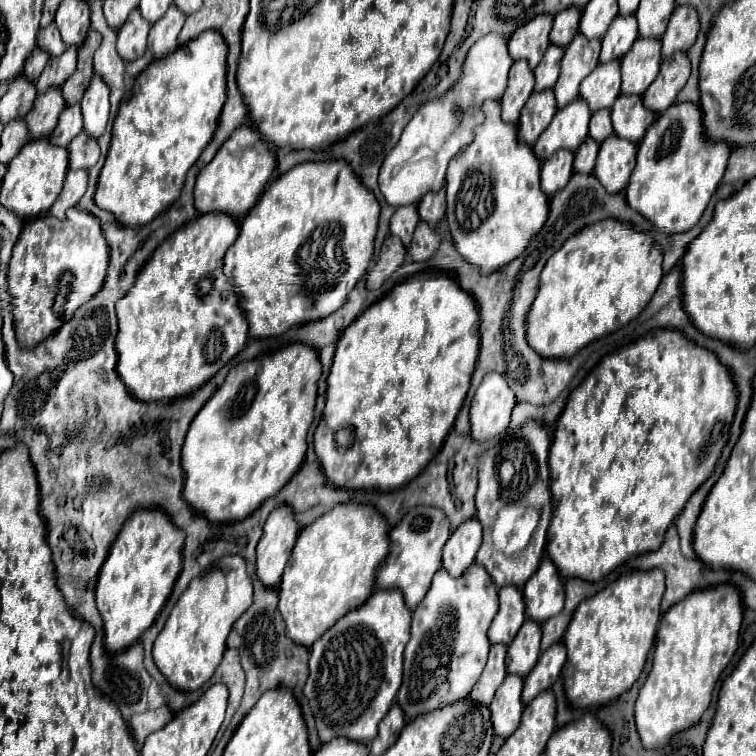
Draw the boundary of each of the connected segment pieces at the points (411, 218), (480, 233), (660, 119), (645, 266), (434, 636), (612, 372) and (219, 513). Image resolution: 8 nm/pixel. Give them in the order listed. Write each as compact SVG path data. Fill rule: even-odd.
M405 204L405 206L397 208L397 212L391 218L391 234L401 238L403 246L409 246L417 222L419 222L417 206L415 204Z
M489 100L483 104L485 120L473 132L473 142L449 162L447 170L447 224L459 254L473 266L479 266L481 274L493 274L517 256L523 254L529 240L541 230L549 216L549 198L539 188L541 162L529 146L517 142L517 126L503 122L499 102Z
M673 104L665 114L657 116L637 150L637 166L625 190L627 202L657 230L667 234L687 232L699 222L717 190L729 154L731 148L725 142L717 142L717 146L701 142L701 112L695 104Z
M605 218L595 222L593 226L585 226L583 230L573 234L573 238L569 238L547 260L539 276L539 290L533 304L529 306L529 312L527 312L529 316L525 320L529 346L539 356L569 360L587 344L623 328L645 310L651 296L655 294L663 278L661 262L663 262L661 248L657 248L649 236L635 232L629 224L623 224L613 218Z
M471 564L461 578L449 576L443 568L435 572L429 592L413 612L411 640L405 648L405 672L397 702L409 720L469 696L487 662L491 648L487 630L497 606L497 586L479 564Z
M670 328L657 329L649 332L636 341L607 355L601 360L599 366L593 368L593 372L569 394L567 406L563 414L557 420L551 448L549 448L549 472L551 472L551 502L553 502L553 518L547 530L547 554L553 560L553 564L559 570L561 578L581 578L587 582L599 582L603 580L613 568L617 568L621 562L629 560L631 556L657 550L661 546L665 530L683 510L685 502L691 498L691 494L705 482L721 456L721 448L727 442L729 426L733 422L737 408L737 390L733 386L729 370L715 358L711 350L705 350L697 346L695 342L689 342L683 334Z
M293 342L275 354L267 354L233 366L225 382L211 400L193 418L181 450L185 486L183 500L191 504L209 522L229 524L253 514L267 498L275 496L297 472L307 450L307 430L313 422L317 380L321 364L315 350L301 342Z

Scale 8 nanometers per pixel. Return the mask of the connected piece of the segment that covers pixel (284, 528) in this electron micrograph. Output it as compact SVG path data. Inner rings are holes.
M279 506L269 514L263 526L263 536L257 544L257 576L267 588L279 584L297 534L299 524L289 506Z

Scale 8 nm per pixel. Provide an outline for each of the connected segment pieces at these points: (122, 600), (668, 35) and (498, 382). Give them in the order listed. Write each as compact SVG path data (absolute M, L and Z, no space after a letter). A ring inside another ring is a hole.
M137 510L121 528L95 588L97 610L103 618L107 652L123 652L155 622L181 572L183 532L161 510Z
M677 6L671 14L667 32L661 38L661 54L669 58L675 52L687 52L699 32L699 20L693 6Z
M493 372L487 374L471 400L471 438L477 442L485 442L507 430L513 406L515 394L507 386L505 378Z

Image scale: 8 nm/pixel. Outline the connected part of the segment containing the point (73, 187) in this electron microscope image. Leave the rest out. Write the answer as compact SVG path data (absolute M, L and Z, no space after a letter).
M69 170L67 178L65 178L65 186L61 192L61 198L57 198L57 202L51 206L51 214L65 220L67 218L67 210L77 206L77 202L81 200L81 196L87 190L87 178L85 178L85 170Z

